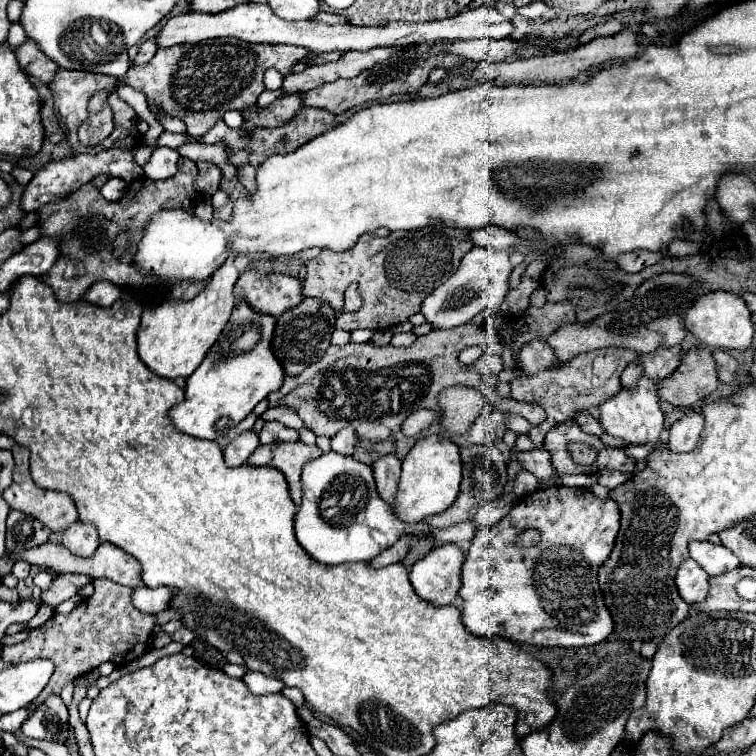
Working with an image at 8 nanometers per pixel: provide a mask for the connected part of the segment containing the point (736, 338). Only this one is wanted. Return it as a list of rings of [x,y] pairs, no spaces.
[[[714,291],[714,293],[700,297],[690,307],[684,323],[686,323],[686,329],[690,333],[694,333],[704,345],[714,347],[714,349],[744,351],[750,347],[752,337],[754,337],[754,325],[750,321],[750,311],[748,311],[746,303],[738,295],[726,293],[726,291]]]

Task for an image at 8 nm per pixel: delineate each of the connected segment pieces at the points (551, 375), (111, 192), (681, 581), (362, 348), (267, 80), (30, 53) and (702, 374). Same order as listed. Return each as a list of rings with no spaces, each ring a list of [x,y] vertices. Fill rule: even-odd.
[[[600,349],[596,353],[584,353],[580,357],[574,357],[572,361],[564,363],[556,371],[544,371],[534,377],[522,377],[522,379],[510,381],[510,389],[512,389],[510,393],[513,399],[536,403],[546,411],[546,421],[528,431],[534,447],[542,447],[546,433],[554,425],[574,419],[574,415],[586,407],[600,407],[606,399],[614,397],[622,389],[620,373],[634,359],[636,359],[636,353],[630,349]]]
[[[110,179],[102,189],[100,189],[100,193],[104,195],[104,199],[106,197],[113,198],[116,194],[115,193],[124,193],[124,181],[122,179]]]
[[[688,559],[680,565],[678,569],[678,575],[676,575],[676,587],[678,587],[678,593],[680,597],[688,603],[688,605],[694,605],[694,603],[702,603],[710,591],[710,585],[708,585],[708,573],[694,561],[694,559]]]
[[[472,323],[456,327],[456,329],[432,329],[428,335],[418,337],[410,347],[374,347],[372,343],[348,343],[348,345],[330,345],[326,355],[304,369],[296,377],[286,377],[284,385],[268,395],[270,407],[292,407],[298,409],[298,417],[304,421],[306,427],[314,431],[316,437],[334,437],[344,427],[352,427],[358,435],[354,457],[360,463],[372,465],[378,457],[394,453],[400,461],[408,455],[408,451],[415,445],[416,440],[410,440],[402,435],[400,425],[410,415],[410,411],[416,411],[426,405],[436,405],[438,395],[444,389],[444,377],[448,377],[448,383],[458,381],[458,353],[466,345],[482,345],[484,341],[484,327],[476,327]],[[368,447],[374,449],[374,453],[368,453]]]
[[[268,69],[268,71],[264,73],[264,85],[266,85],[268,91],[280,89],[280,85],[282,85],[282,75],[280,75],[276,69]]]
[[[34,41],[22,43],[20,49],[16,51],[16,57],[18,57],[20,67],[28,75],[32,75],[44,83],[50,83],[52,77],[56,77],[56,71],[60,69],[56,63],[52,63],[48,57],[44,57],[44,53],[40,53],[40,49],[36,49]]]
[[[692,347],[682,355],[678,369],[658,383],[658,395],[662,401],[676,407],[690,407],[718,389],[716,365],[710,349]]]

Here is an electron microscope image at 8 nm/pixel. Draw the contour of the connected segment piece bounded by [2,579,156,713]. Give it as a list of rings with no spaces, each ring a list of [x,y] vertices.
[[[96,579],[94,583],[94,595],[78,603],[70,613],[54,613],[44,625],[30,629],[26,641],[2,647],[4,663],[18,665],[28,659],[52,659],[56,665],[46,689],[36,697],[36,701],[32,701],[32,705],[28,705],[30,713],[34,713],[34,709],[40,707],[40,703],[44,703],[50,695],[60,695],[60,691],[72,683],[72,679],[90,673],[104,661],[112,661],[116,667],[124,667],[140,659],[150,647],[150,635],[156,627],[156,617],[140,613],[132,605],[132,589],[108,579]]]

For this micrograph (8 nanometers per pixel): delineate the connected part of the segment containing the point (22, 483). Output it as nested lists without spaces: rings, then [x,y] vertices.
[[[14,445],[12,449],[12,455],[14,455],[14,481],[12,485],[2,493],[2,497],[6,499],[6,503],[16,509],[16,511],[22,511],[26,515],[32,515],[36,517],[38,521],[42,521],[46,527],[50,527],[52,531],[62,531],[66,529],[68,525],[72,525],[76,519],[78,519],[78,513],[76,513],[76,505],[72,501],[72,497],[68,493],[60,493],[60,491],[46,491],[46,489],[40,489],[34,485],[32,477],[30,477],[30,471],[28,471],[28,449],[22,447],[22,445]]]

